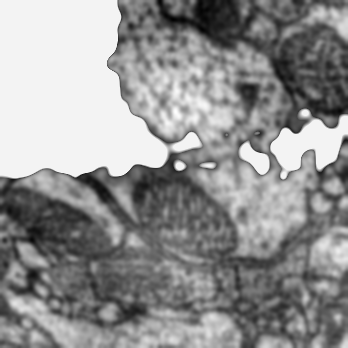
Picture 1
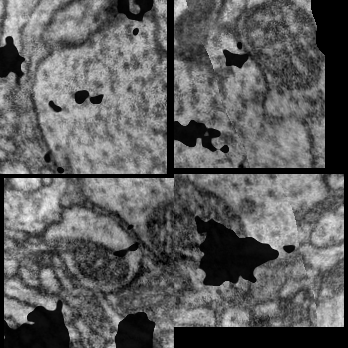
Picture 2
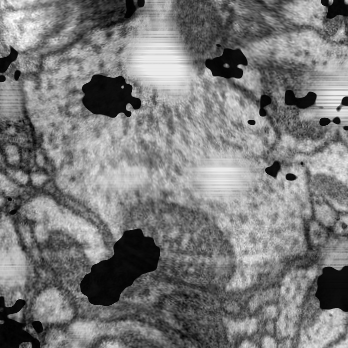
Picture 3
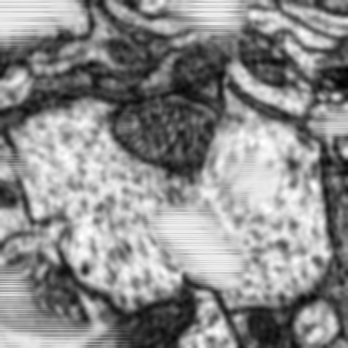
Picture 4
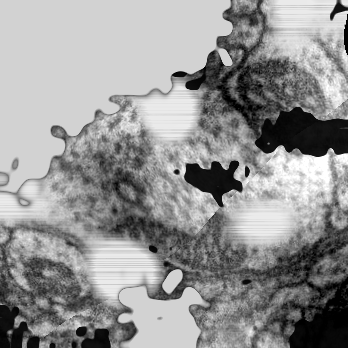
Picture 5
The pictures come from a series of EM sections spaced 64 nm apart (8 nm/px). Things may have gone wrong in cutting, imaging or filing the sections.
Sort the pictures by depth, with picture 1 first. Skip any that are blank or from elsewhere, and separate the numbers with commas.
1, 2, 5, 4, 3

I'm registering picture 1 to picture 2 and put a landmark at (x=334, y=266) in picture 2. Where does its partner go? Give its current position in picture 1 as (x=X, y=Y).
(x=333, y=300)

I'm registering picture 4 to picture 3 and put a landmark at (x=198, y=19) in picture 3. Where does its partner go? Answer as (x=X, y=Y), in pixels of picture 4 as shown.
(x=151, y=341)

